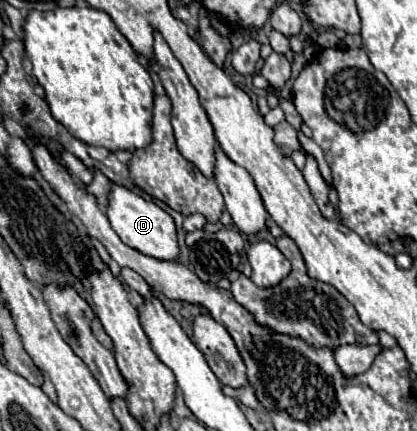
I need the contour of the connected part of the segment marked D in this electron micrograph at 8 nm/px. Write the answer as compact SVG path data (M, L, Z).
M112 185L106 215L110 219L112 229L118 233L118 237L126 245L132 245L132 249L140 249L140 253L148 253L148 257L156 257L160 261L178 261L180 249L178 249L174 219L166 211L162 211L156 203L134 195L126 187Z

